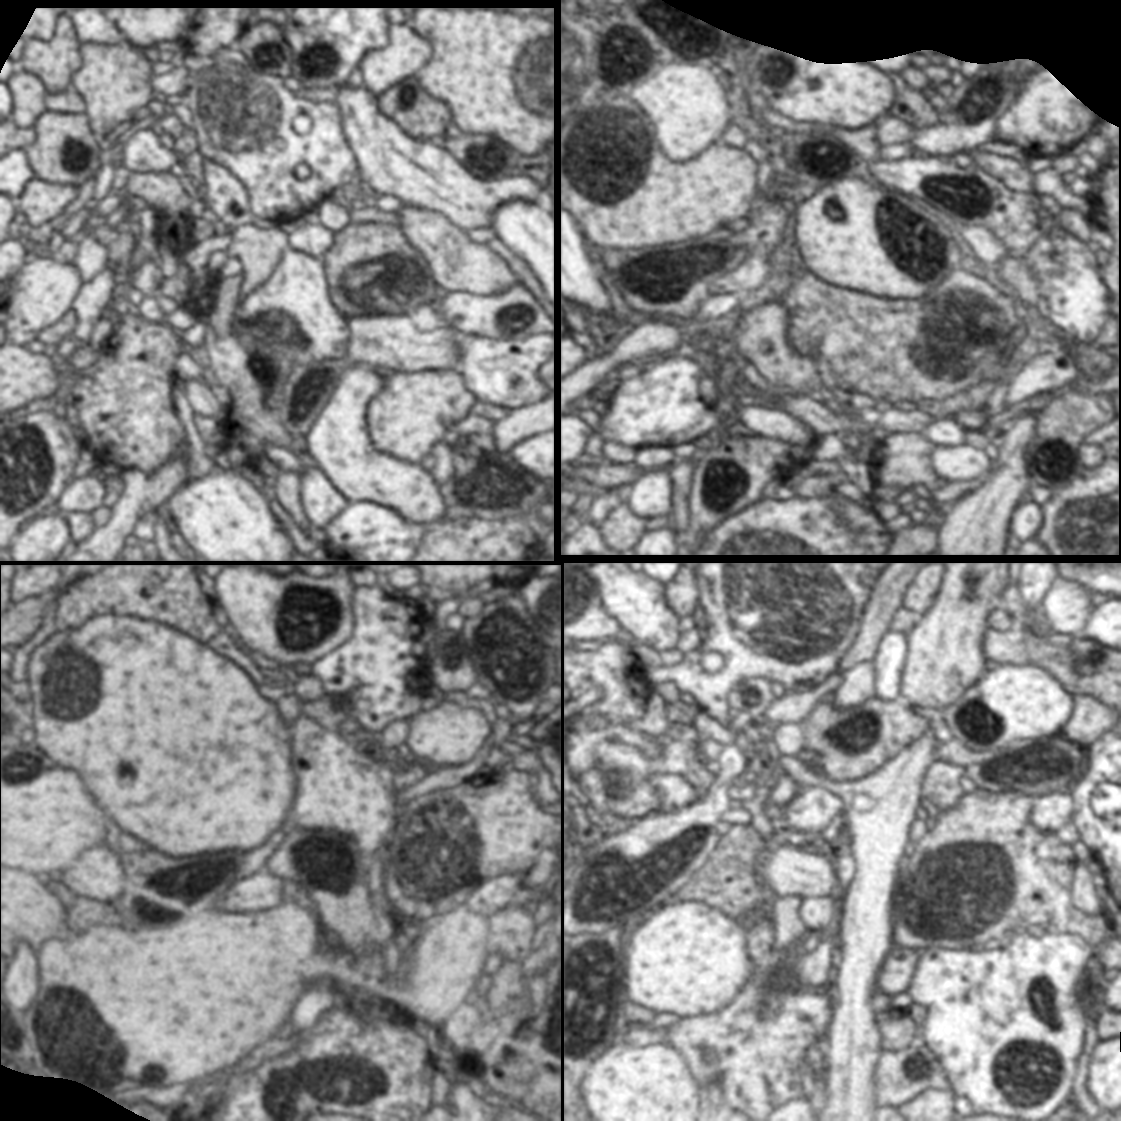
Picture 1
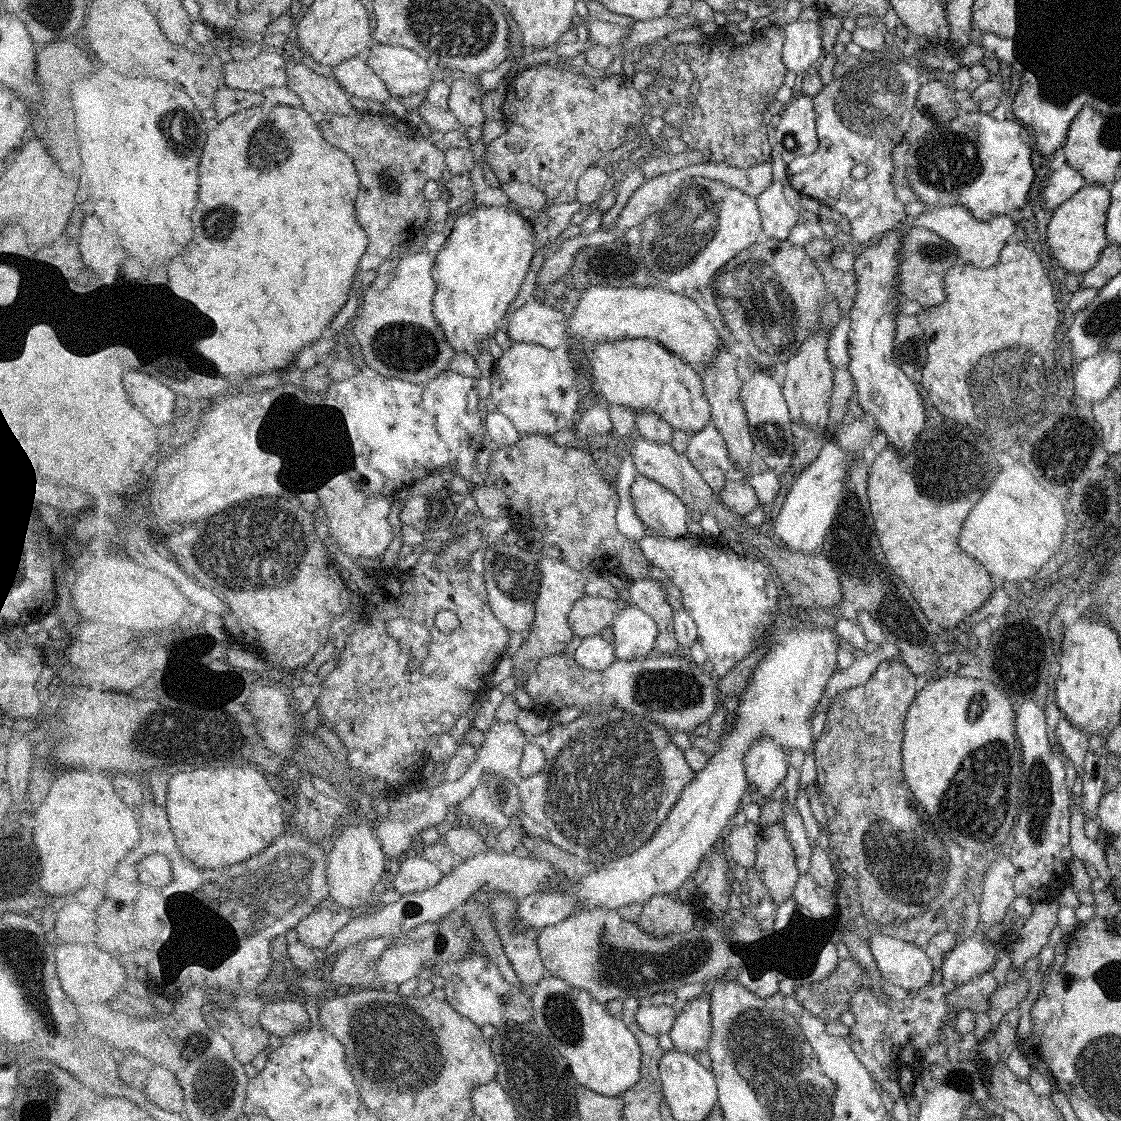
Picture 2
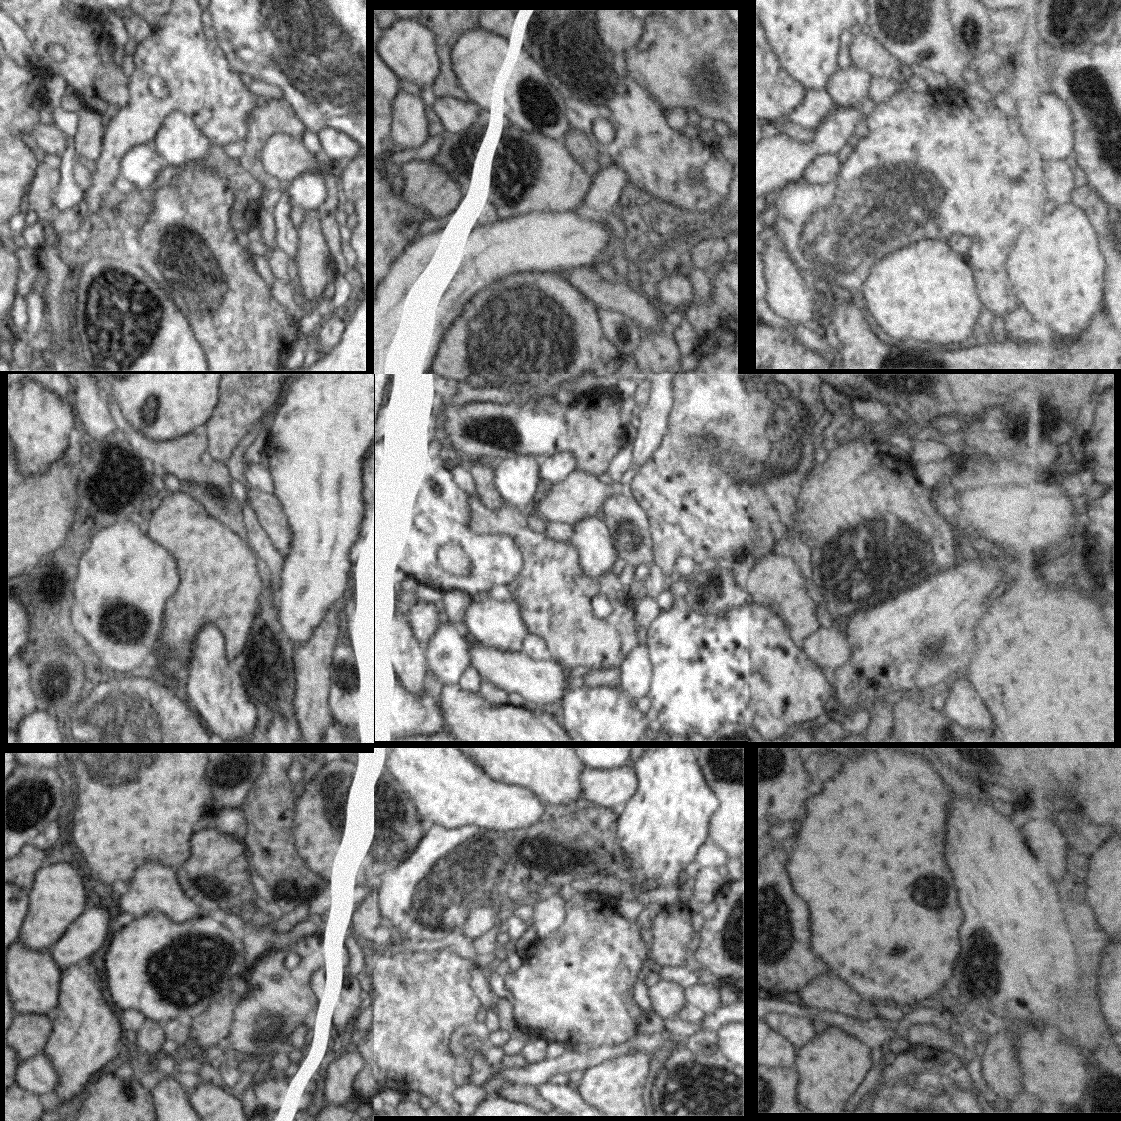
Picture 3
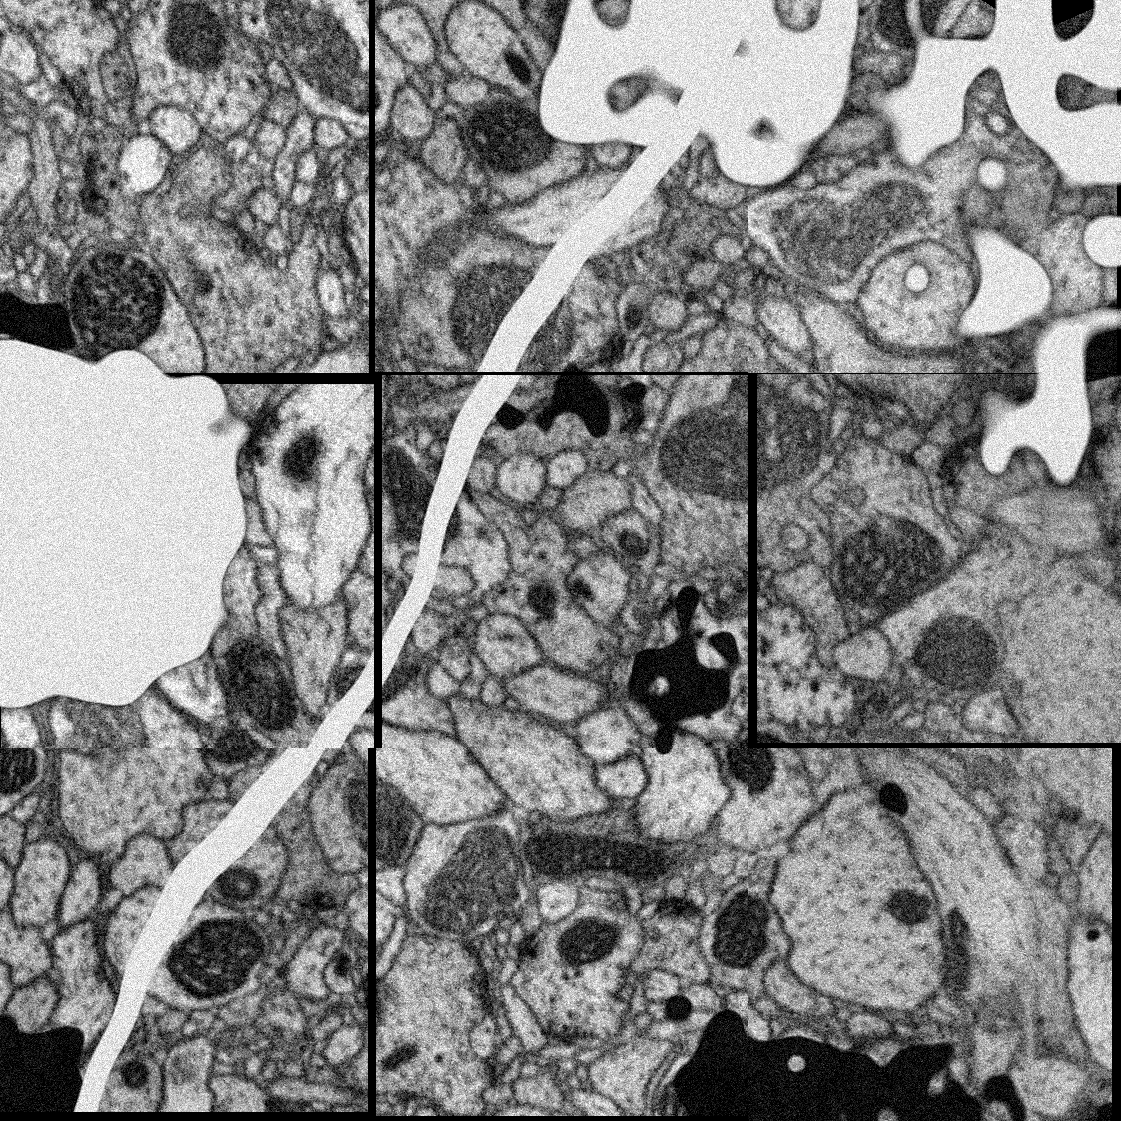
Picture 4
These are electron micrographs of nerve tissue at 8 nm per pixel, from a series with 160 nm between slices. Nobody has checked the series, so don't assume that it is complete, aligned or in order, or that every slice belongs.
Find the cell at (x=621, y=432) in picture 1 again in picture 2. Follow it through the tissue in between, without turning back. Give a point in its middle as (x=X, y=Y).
(x=731, y=597)

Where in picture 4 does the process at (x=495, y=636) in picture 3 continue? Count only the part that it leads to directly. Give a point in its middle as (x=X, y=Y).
(x=505, y=645)

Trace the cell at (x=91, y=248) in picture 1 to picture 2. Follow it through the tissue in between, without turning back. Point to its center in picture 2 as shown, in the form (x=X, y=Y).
(x=642, y=32)

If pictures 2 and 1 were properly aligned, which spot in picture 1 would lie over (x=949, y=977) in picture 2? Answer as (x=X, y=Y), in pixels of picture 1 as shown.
(x=1085, y=339)

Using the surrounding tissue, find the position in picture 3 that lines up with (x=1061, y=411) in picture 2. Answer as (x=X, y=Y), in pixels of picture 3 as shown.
(x=65, y=716)

